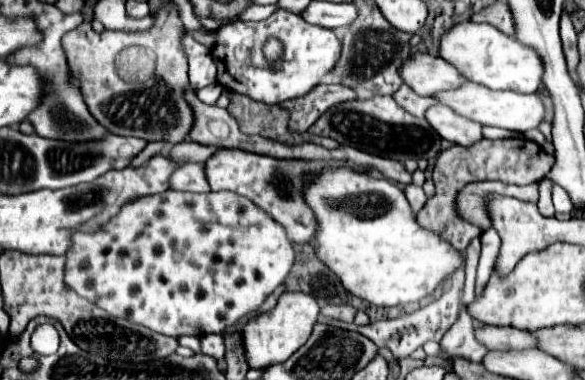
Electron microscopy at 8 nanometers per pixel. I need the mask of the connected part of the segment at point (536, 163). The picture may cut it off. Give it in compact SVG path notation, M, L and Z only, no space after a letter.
M509 138L509 140L481 140L475 146L449 146L445 148L433 168L433 182L435 182L435 194L427 200L427 204L419 210L417 222L423 228L429 228L437 234L441 234L445 240L453 242L457 250L465 252L469 242L477 238L483 230L465 222L461 216L457 216L457 194L463 186L469 182L481 182L481 180L501 180L507 184L533 184L541 182L547 172L553 166L553 156L547 154L541 146L537 146L531 140L525 138Z

